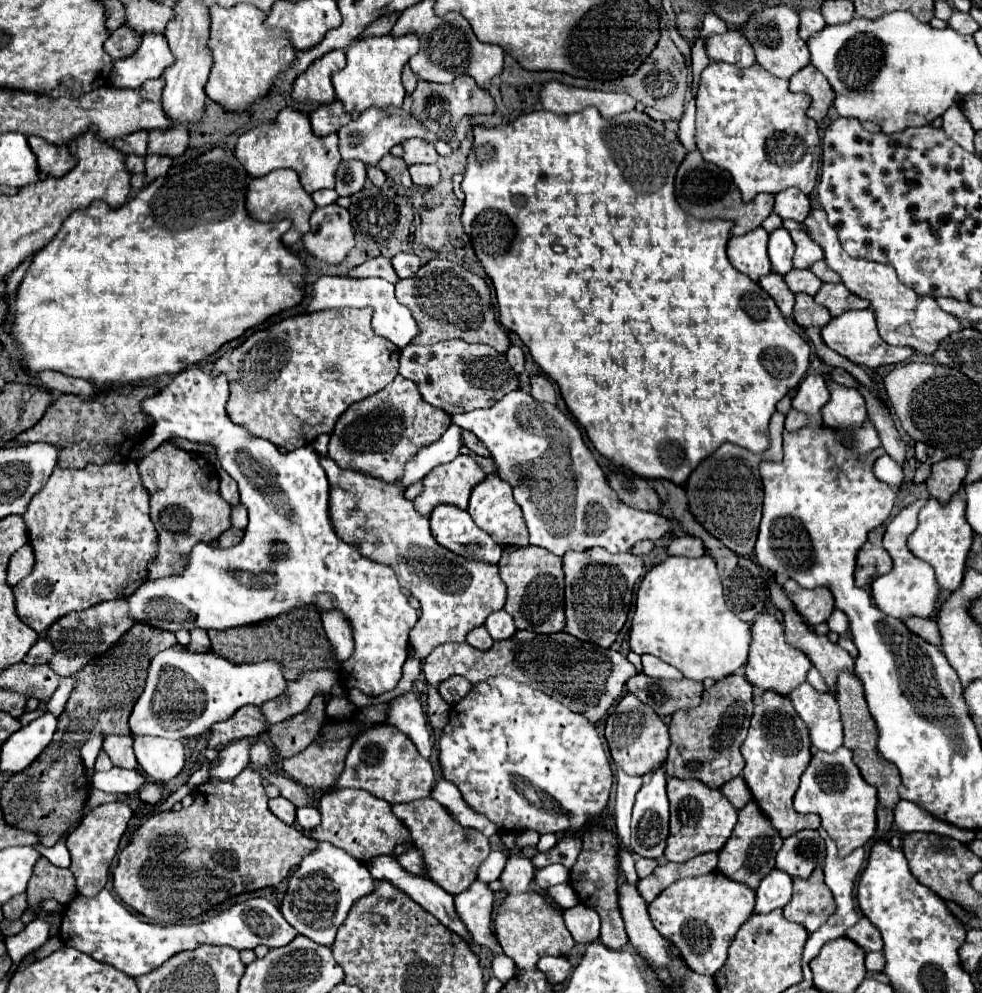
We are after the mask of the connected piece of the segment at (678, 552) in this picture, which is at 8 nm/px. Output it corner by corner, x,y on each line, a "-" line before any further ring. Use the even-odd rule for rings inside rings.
680,536
674,538
668,546
668,556
688,556
688,558
700,558
704,556
704,546
702,540
692,538
692,536

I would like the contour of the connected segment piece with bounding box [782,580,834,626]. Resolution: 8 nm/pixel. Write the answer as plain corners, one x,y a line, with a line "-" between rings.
788,580
782,588
786,596
794,602
794,610
804,618
808,626
826,622
834,610
834,598
830,590
824,590
824,588
806,590
806,588
800,588
794,580

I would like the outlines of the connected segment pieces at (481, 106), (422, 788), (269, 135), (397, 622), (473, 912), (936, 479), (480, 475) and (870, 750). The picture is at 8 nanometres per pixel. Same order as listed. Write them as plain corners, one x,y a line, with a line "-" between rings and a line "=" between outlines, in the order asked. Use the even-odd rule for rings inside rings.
456,78
450,84
434,84
434,82
426,82
420,80
416,90
412,92
412,108
410,114
424,124
426,130
434,132
438,136
438,140
448,142
454,150
460,148
460,142
456,140
448,140
454,134
454,128
458,126
458,122
462,120
462,116
472,116
472,114
492,114
494,112
494,100
492,96
478,88
476,82
472,78
=
378,724
364,730
352,744
346,756
346,768
334,784
336,788
362,788
370,794
384,798
390,804
412,802
430,796
434,788
434,770
424,760
412,740
396,726
=
284,108
274,122
258,126
250,132
244,132
238,138
234,156
240,160
240,164
252,178
264,176
276,168
290,168
298,172
300,184
304,186
308,194
314,194
316,190
322,190
322,188
334,188
336,170
342,160
338,152
338,136
336,134
330,134
326,138
314,136
308,116
292,108
=
194,364
192,368
186,368
184,372
176,374
168,384
160,388
158,394
142,400
140,408
144,414
154,418
154,430
152,438
144,440
144,444
140,445
139,459
172,436
212,446
222,468
236,480
240,490
240,502
248,508
250,522
242,542
234,548
220,548
206,542
198,542
188,556
184,572
170,574
158,580
146,580
128,598
130,618
138,624
150,624
154,628
170,632
194,628
226,630
242,624
256,624
306,604
314,604
318,610
334,606
346,614
350,624
344,614
340,614
340,610
324,610
320,618
336,662
343,662
341,677
344,686
348,690
356,688
366,696
378,696
382,692
394,690
402,676
402,664
408,658
408,632
418,622
418,612
402,594
398,578
390,566
362,556
354,544
344,542
336,534
330,518
330,488
314,448
304,446
282,454
272,442
252,436
244,426
234,424
230,420
226,412
228,396
230,392
226,374
214,376
-
350,626
354,630
354,654
=
478,880
468,890
454,896
456,914
464,922
464,926
468,928
472,940
476,944
488,946
492,952
502,952
494,934
490,932
492,904
494,904
492,890
=
944,458
932,464
932,474
926,478
926,486
932,498
940,504
948,504
960,490
966,474
966,462
962,458
=
460,454
422,478
422,492
414,498
414,508
422,516
428,516
440,504
454,504
466,510
472,488
484,478
486,474
478,462
470,454
=
842,672
838,676
838,688
836,688
834,696
840,704
840,714
842,714
842,724
844,724
844,746
854,752
854,764
860,768
862,778
878,790
880,806
890,808
890,810
896,808
896,804
900,802
900,794
898,794
900,774
898,774
896,766
890,766
890,762
886,762
882,758
882,754
878,754
878,750
876,750
878,734
874,730
874,720
870,718
870,712
868,712
868,706
866,706
866,700
864,700
862,682
854,674

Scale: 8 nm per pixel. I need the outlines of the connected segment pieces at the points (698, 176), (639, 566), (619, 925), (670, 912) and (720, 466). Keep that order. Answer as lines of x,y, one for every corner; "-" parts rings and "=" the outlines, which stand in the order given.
698,150
688,152
676,172
676,200
684,212
688,212
690,216
698,220
714,220
714,218
732,220
734,236
742,236
758,228
770,216
772,206
774,206
772,194
758,194
752,202
742,202
740,190
732,182
730,174
726,170
720,170
714,164
708,164
=
588,548
582,552
566,552
562,558
566,576
566,632
584,640
610,648
622,630
634,584
646,574
644,560
630,552
610,554
604,548
=
594,824
590,828
584,830
582,834
582,852
574,864
574,868
570,870
570,880
568,884
574,888
574,892
580,898
580,904
590,906
592,910
598,912
600,920
602,920
602,930
600,930
600,942
606,948
612,950
620,950
622,946
626,946
628,936
624,930
624,922
618,910
618,896
616,896
616,880
618,880
618,862
616,858
616,848
620,844
620,840
610,834
604,824
=
716,872
678,880
668,886
652,904
648,904
656,930
676,946
690,970
704,976
714,976
724,966
726,952
740,926
750,918
752,908
754,890
=
776,412
770,420
770,448
764,454
750,454
746,448
736,444
722,444
712,458
706,458
694,474
690,474
684,490
688,494
690,510
698,516
698,522
718,540
722,540
738,556
748,556
754,552
758,538
758,524
762,516
762,478
758,472
760,462
780,462
782,460
782,432
784,414

